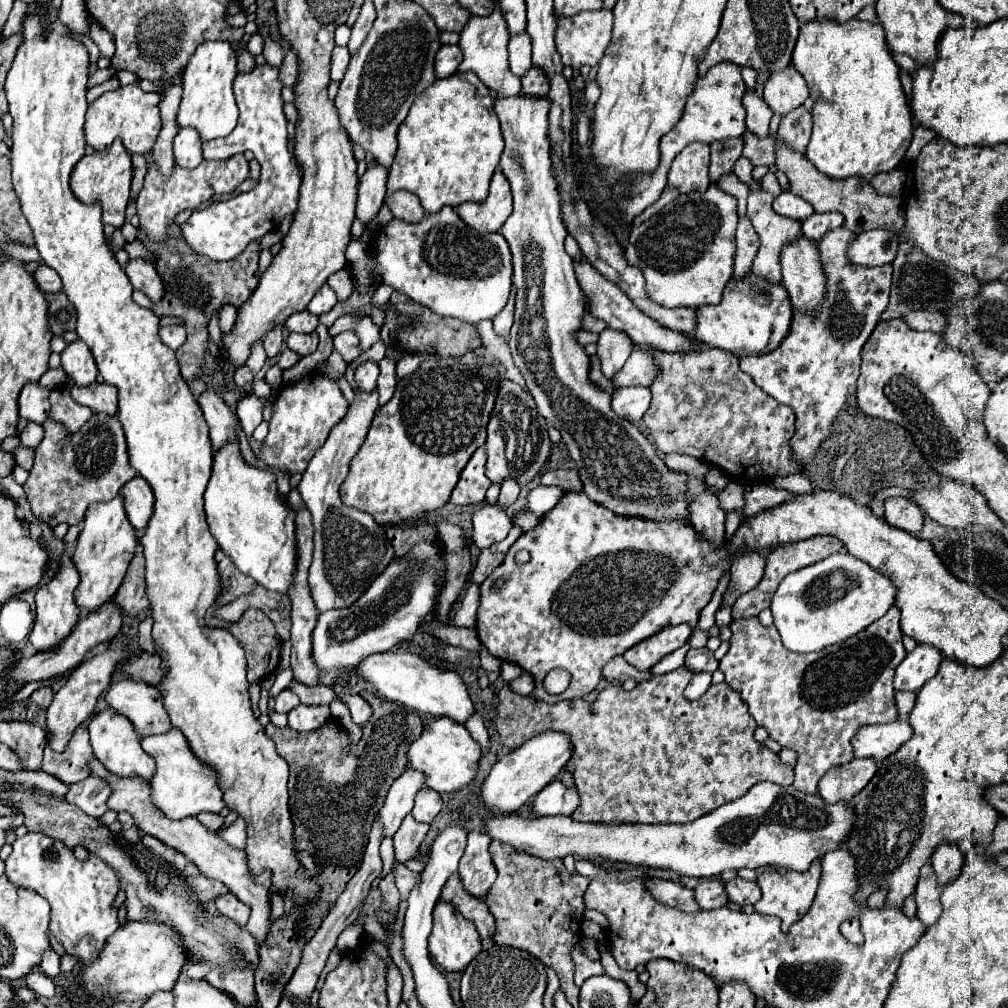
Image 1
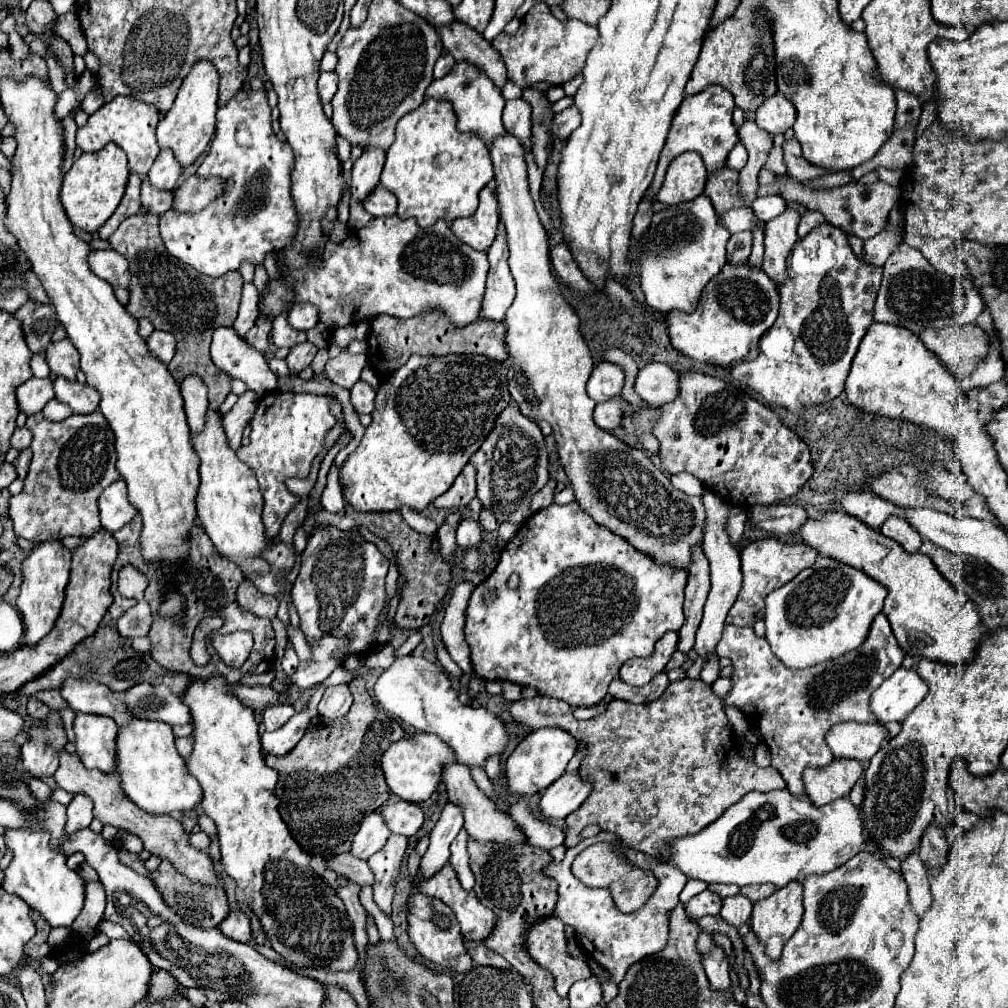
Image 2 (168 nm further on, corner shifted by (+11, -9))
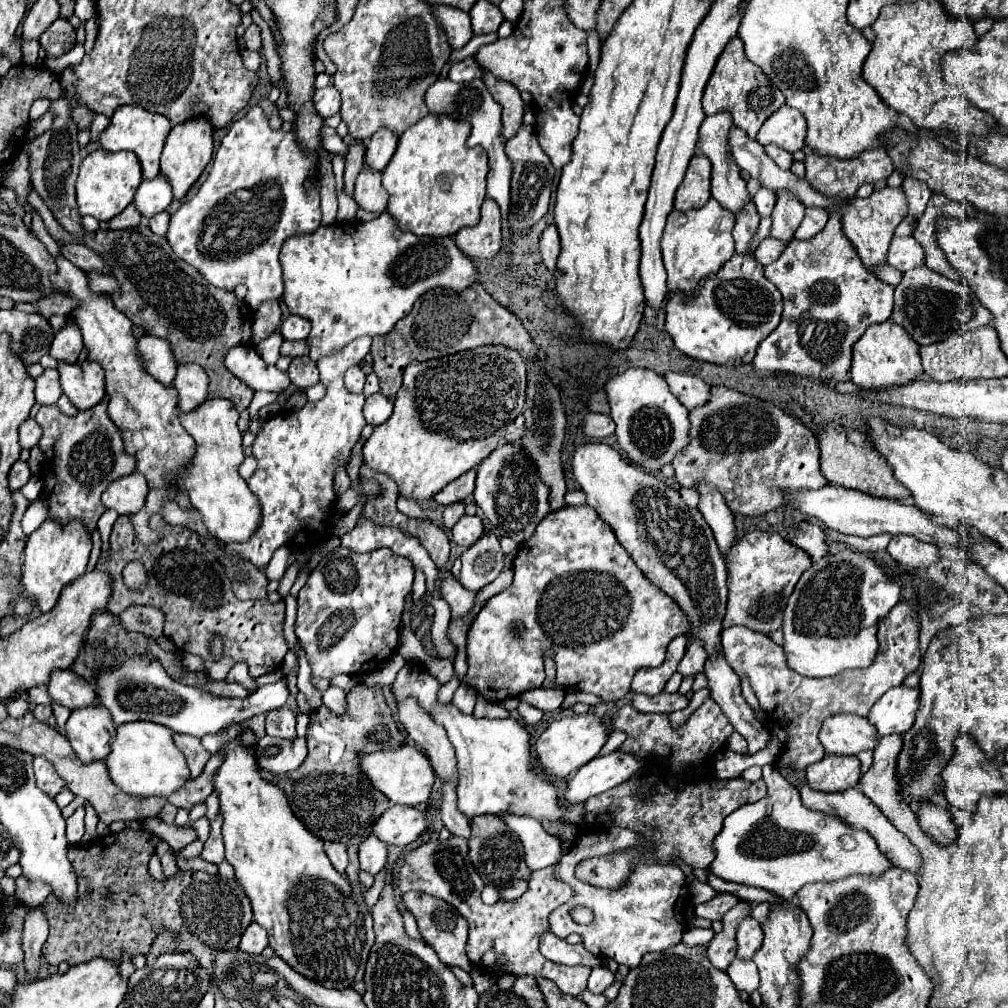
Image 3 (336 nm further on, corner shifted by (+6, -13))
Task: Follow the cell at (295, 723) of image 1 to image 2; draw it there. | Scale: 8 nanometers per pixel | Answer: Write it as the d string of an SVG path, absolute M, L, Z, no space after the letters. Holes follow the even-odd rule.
M318 692L312 694L310 698L310 706L302 708L300 712L296 712L290 722L286 722L286 726L280 726L274 732L264 732L262 734L262 750L264 754L274 754L274 756L284 756L286 752L290 752L294 748L294 744L298 744L298 740L302 738L302 734L308 730L310 720L318 716L318 702L320 702Z

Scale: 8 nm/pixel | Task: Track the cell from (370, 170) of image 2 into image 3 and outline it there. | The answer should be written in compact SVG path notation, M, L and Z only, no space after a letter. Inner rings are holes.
M383 128L377 130L369 144L367 144L367 152L365 152L365 162L373 168L373 170L385 170L385 166L389 164L395 148L397 148L397 134L391 134L391 130Z

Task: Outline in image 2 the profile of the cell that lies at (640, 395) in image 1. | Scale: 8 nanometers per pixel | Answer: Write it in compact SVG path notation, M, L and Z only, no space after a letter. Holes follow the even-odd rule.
M622 396L612 398L610 402L602 402L594 410L594 422L600 428L612 432L614 428L620 428L622 426L622 414L624 414L626 406L628 406L628 402Z

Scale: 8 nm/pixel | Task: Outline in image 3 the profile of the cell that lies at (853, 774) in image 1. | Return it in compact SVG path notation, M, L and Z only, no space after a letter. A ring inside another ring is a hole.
M825 754L821 762L807 766L807 782L821 792L841 792L857 786L861 778L861 762L857 756Z

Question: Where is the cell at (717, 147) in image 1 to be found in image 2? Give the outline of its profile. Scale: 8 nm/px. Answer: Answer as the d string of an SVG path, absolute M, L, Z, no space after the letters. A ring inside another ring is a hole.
M728 166L718 168L718 172L710 172L706 178L704 194L712 200L718 216L730 208L740 206L738 172L730 170Z

